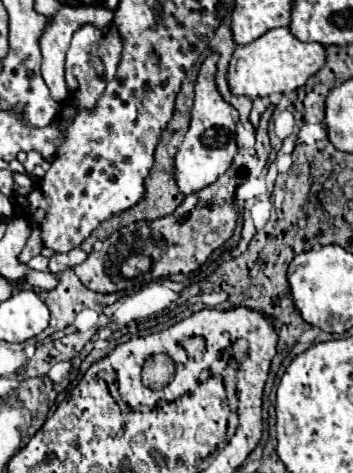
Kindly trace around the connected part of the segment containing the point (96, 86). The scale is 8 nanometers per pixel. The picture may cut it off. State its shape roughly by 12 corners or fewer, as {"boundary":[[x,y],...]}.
{"boundary":[[82,26],[66,54],[68,102],[94,108],[114,78],[118,30]]}

